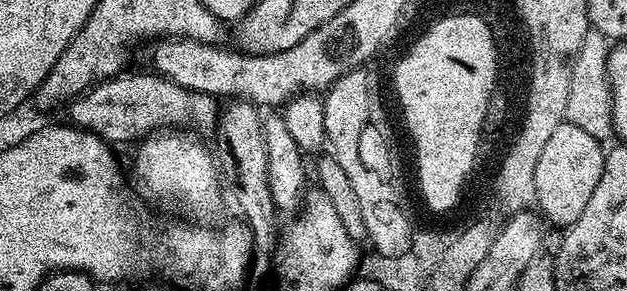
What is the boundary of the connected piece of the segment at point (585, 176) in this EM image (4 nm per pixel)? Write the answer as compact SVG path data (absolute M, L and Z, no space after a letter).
M564 122L553 130L541 158L537 158L535 175L535 204L545 220L547 215L548 225L566 226L581 218L581 210L585 210L597 182L601 182L604 155L604 145L593 134L585 134L581 126Z

